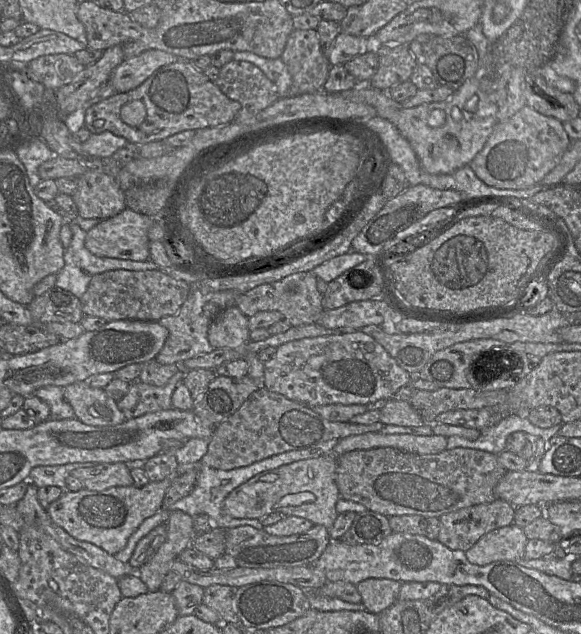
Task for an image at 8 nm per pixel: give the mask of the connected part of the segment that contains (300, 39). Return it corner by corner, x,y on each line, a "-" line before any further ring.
294,29
280,58
291,76
287,97
323,90
331,65
321,51
316,30

